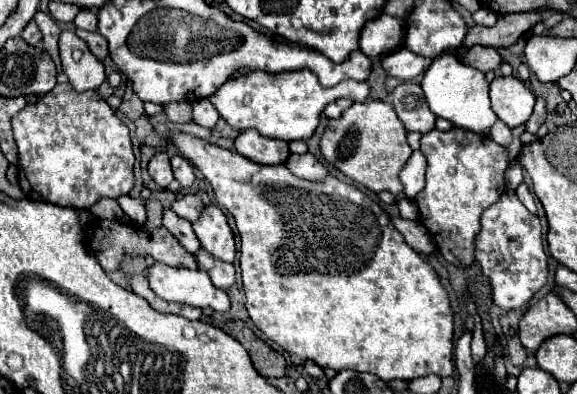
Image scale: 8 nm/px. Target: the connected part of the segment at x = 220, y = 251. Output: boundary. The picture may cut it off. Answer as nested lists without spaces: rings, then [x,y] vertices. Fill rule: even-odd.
[[[208,205],[200,213],[200,217],[192,223],[194,233],[200,241],[200,245],[216,259],[232,263],[236,255],[234,247],[234,233],[226,221],[226,215],[220,207]]]

